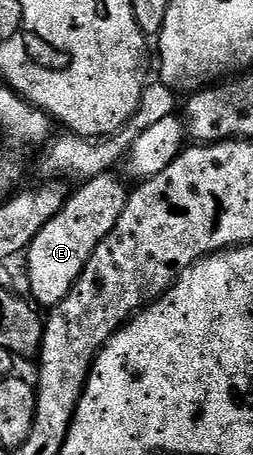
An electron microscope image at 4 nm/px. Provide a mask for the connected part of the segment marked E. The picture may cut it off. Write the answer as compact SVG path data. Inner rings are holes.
M109 171L87 178L81 184L84 186L69 196L62 211L58 211L58 215L54 215L54 219L50 219L50 223L46 223L46 227L42 227L42 231L38 231L38 235L34 235L29 243L26 250L28 289L32 292L31 300L37 306L51 307L62 303L62 299L70 295L74 283L82 275L98 243L102 243L102 239L114 231L114 223L118 223L118 215L122 215L129 194L116 175Z

